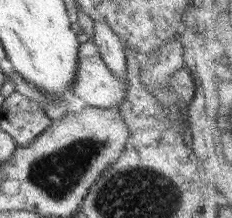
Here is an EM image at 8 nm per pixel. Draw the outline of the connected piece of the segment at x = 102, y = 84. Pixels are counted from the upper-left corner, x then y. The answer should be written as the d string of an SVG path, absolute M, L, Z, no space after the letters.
M92 41L79 45L77 54L77 75L71 83L73 94L81 98L87 107L119 109L126 97L127 81L107 68L99 48Z

